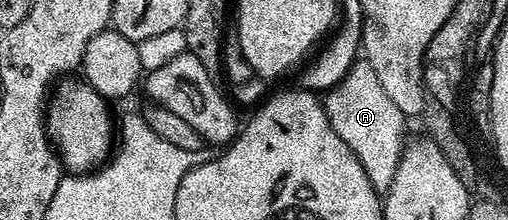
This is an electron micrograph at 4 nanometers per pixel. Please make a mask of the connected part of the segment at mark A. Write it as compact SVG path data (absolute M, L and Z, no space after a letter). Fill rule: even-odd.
M364 60L354 62L344 77L332 89L325 91L324 105L336 136L340 136L340 140L352 148L364 172L368 172L368 180L375 190L386 191L396 176L400 156L408 142L407 119L400 108L396 108L396 102L388 96L388 92L384 92L372 64Z

